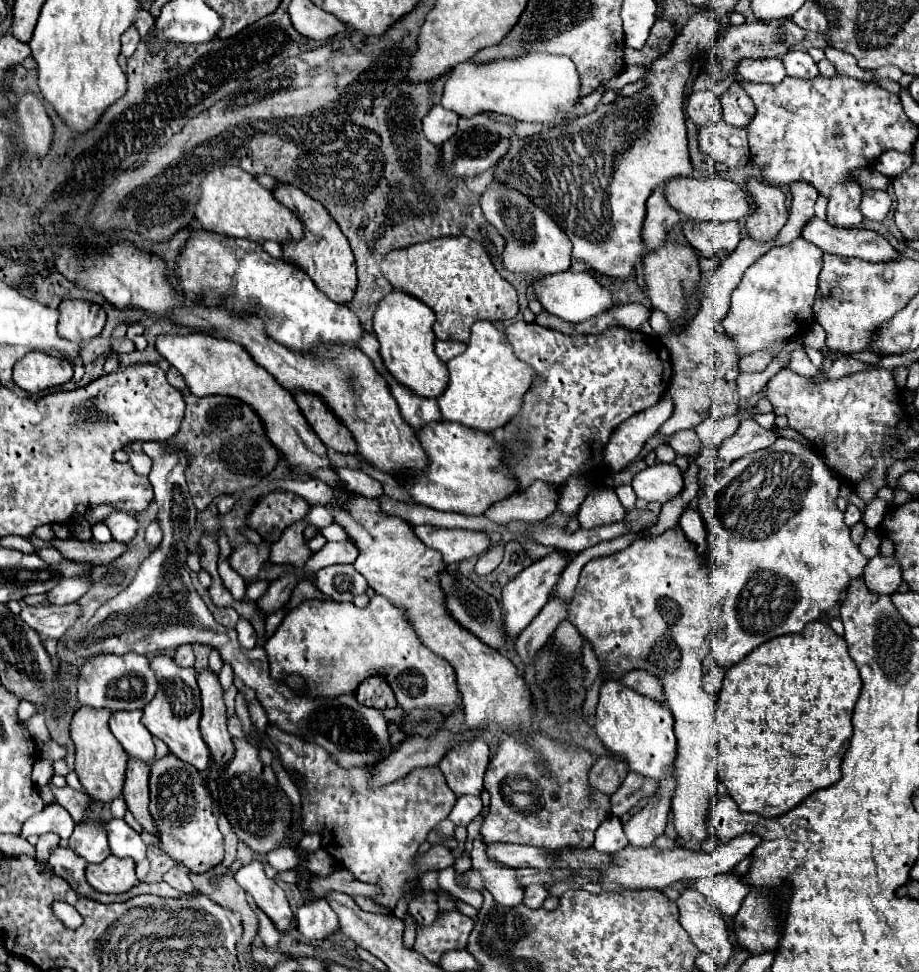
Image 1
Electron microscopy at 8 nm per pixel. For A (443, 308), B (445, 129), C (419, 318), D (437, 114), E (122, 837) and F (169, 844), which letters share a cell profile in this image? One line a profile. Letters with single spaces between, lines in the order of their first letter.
A
B D
C
E
F

